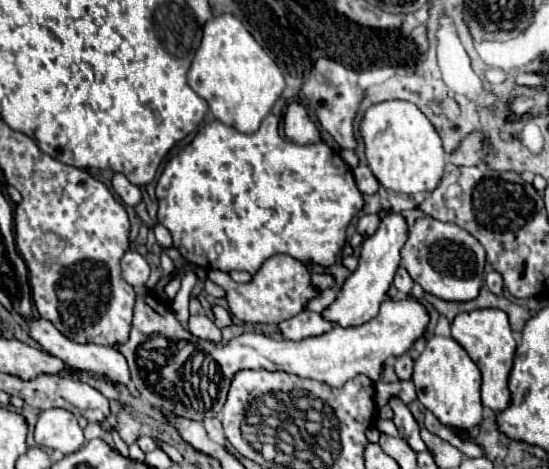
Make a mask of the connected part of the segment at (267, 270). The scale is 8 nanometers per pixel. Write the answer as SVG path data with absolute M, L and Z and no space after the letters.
M285 254L271 256L249 284L237 284L231 280L229 274L219 270L209 270L209 280L219 284L227 292L225 298L229 302L231 314L249 324L269 324L289 320L295 314L303 312L305 304L317 296L317 290L311 286L311 274L307 266Z

